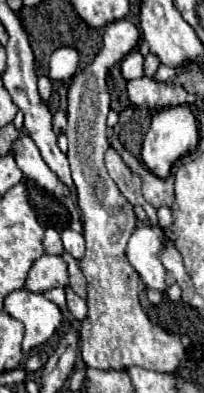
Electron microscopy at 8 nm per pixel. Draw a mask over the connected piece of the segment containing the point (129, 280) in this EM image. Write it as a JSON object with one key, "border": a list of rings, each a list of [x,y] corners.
{"border":[[[120,19],[108,23],[102,33],[103,47],[92,65],[88,65],[80,75],[72,79],[72,85],[68,89],[68,161],[72,169],[72,179],[78,193],[78,205],[82,211],[82,225],[84,225],[84,239],[86,239],[86,257],[80,263],[80,269],[86,277],[86,305],[88,315],[80,325],[80,353],[88,367],[96,369],[128,369],[130,365],[140,365],[144,369],[162,371],[162,373],[174,373],[180,365],[180,361],[186,359],[186,347],[182,343],[182,337],[176,333],[168,333],[162,327],[154,325],[138,301],[138,285],[140,277],[134,271],[134,267],[128,263],[126,257],[126,243],[136,229],[136,215],[134,207],[124,201],[122,193],[118,191],[116,183],[108,175],[104,167],[104,153],[110,147],[106,137],[106,115],[110,111],[110,91],[108,91],[108,71],[112,65],[121,62],[130,51],[138,45],[140,31],[126,19]]]}

